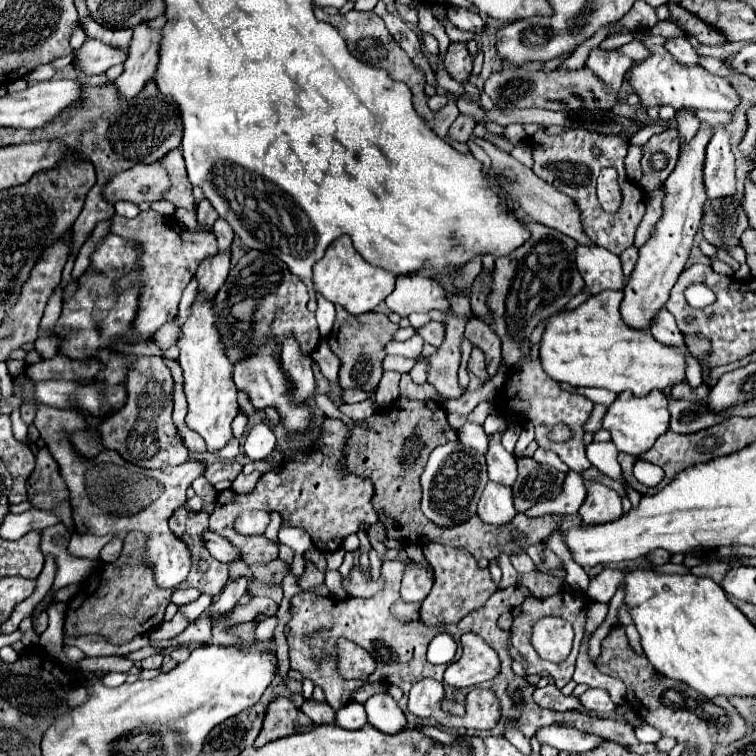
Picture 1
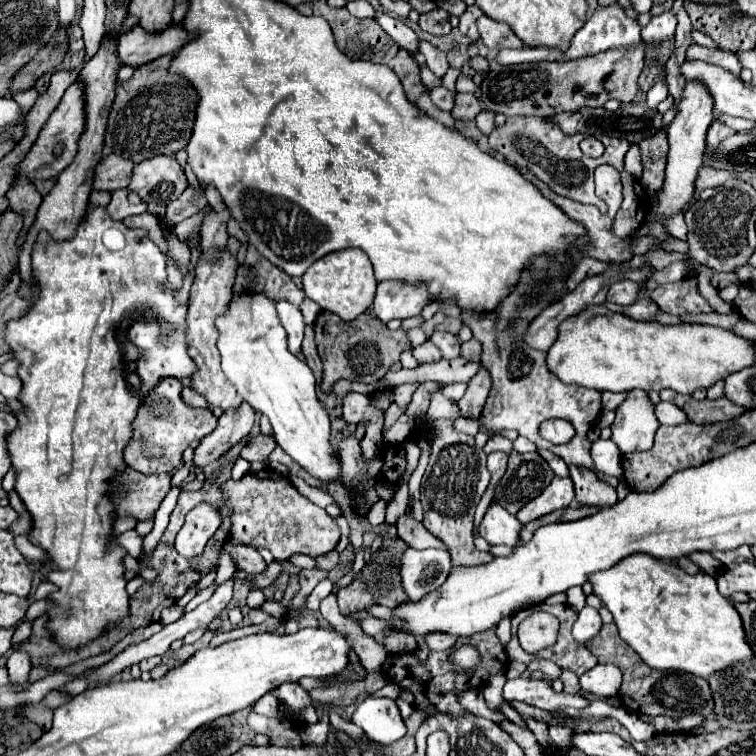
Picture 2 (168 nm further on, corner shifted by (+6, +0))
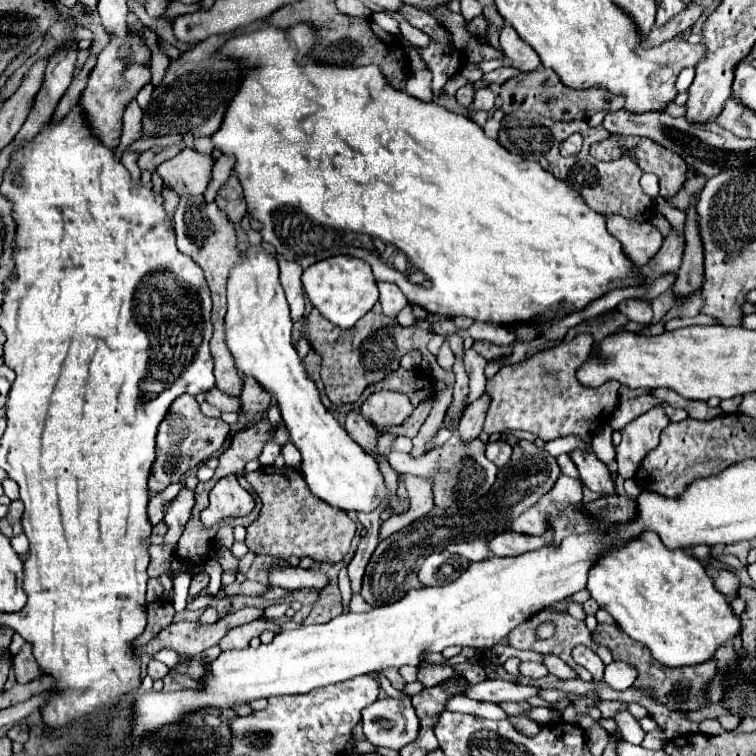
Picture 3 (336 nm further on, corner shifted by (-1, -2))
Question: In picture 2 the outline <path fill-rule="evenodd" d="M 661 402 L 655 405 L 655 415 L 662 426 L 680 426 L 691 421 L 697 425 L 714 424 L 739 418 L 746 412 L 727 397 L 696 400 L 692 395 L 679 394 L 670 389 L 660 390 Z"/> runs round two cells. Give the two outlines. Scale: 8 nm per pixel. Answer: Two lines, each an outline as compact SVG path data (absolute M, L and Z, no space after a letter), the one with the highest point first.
M670 389L660 390L659 396L661 401L672 402L681 408L688 421L697 425L734 420L746 412L746 408L731 403L727 397L717 399L707 397L704 400L696 400L692 395L679 394Z
M661 401L655 405L655 415L662 426L680 426L687 423L688 418L681 408L672 402Z

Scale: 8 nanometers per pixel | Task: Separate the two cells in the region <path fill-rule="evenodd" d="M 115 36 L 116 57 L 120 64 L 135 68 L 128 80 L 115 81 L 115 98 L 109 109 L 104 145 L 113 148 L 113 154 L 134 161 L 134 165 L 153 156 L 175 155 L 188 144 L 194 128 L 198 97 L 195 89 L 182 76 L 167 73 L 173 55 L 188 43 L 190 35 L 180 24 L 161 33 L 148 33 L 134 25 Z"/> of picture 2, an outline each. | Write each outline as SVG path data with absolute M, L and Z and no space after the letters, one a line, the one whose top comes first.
M137 24L121 32L123 34L115 36L116 57L120 64L135 69L159 56L176 54L190 39L190 35L185 33L180 24L172 25L161 33L145 32Z
M165 54L139 66L128 80L115 81L115 98L109 109L104 145L113 148L113 154L134 161L134 165L153 156L175 155L188 144L194 128L195 107L198 97L195 89L182 76L167 73L173 55Z

